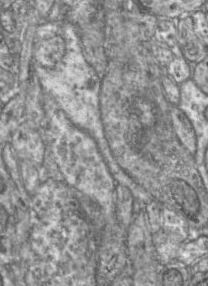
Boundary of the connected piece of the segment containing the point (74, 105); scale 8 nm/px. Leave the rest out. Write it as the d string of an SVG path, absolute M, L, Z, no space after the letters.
M65 22L61 27L60 34L65 41L65 53L62 59L53 68L46 68L33 61L34 70L39 78L46 94L49 94L67 118L79 129L84 130L97 143L108 169L118 184L125 186L139 202L157 201L146 192L137 182L135 182L117 163L110 150L108 141L104 134L103 124L100 114L99 95L101 88L101 77L86 60L80 38L79 29L75 24Z

